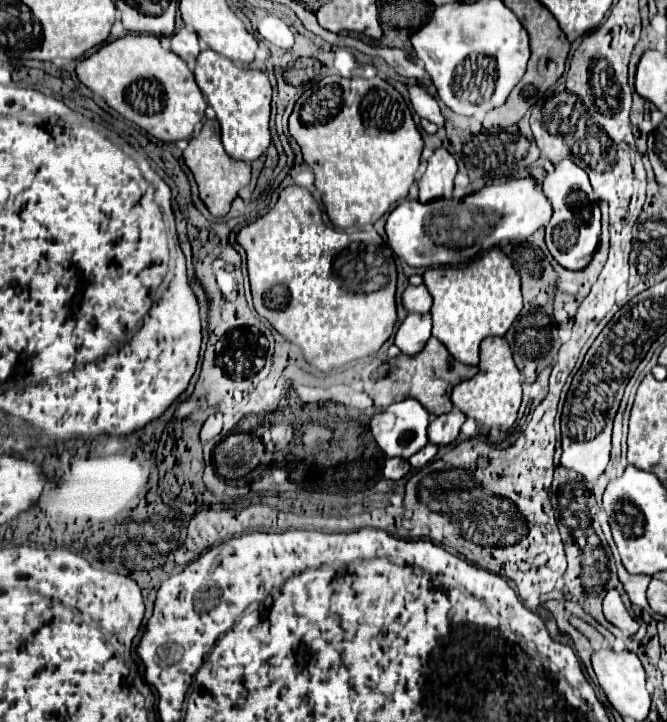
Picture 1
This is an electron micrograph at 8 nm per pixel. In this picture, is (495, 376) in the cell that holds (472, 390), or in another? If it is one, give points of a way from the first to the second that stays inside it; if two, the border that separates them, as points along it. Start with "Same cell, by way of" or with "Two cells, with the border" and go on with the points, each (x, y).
Same cell, by way of (483, 383)

